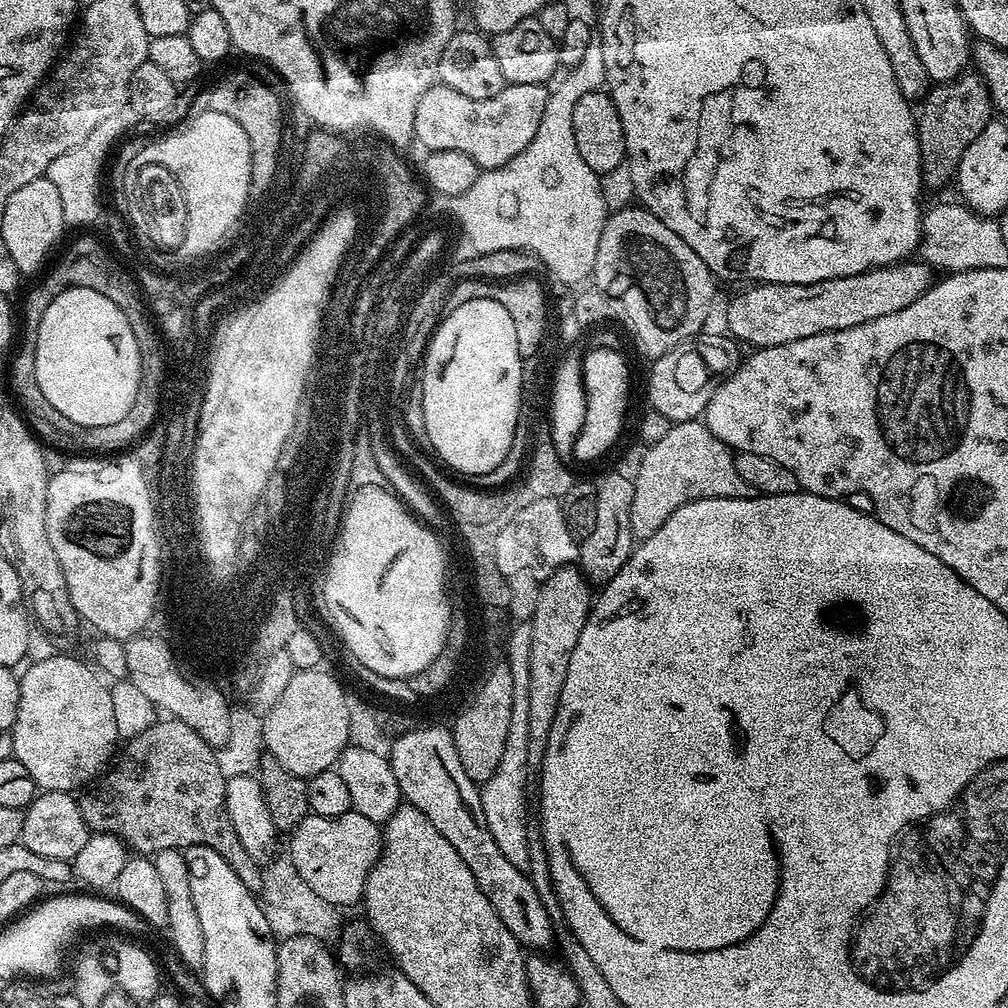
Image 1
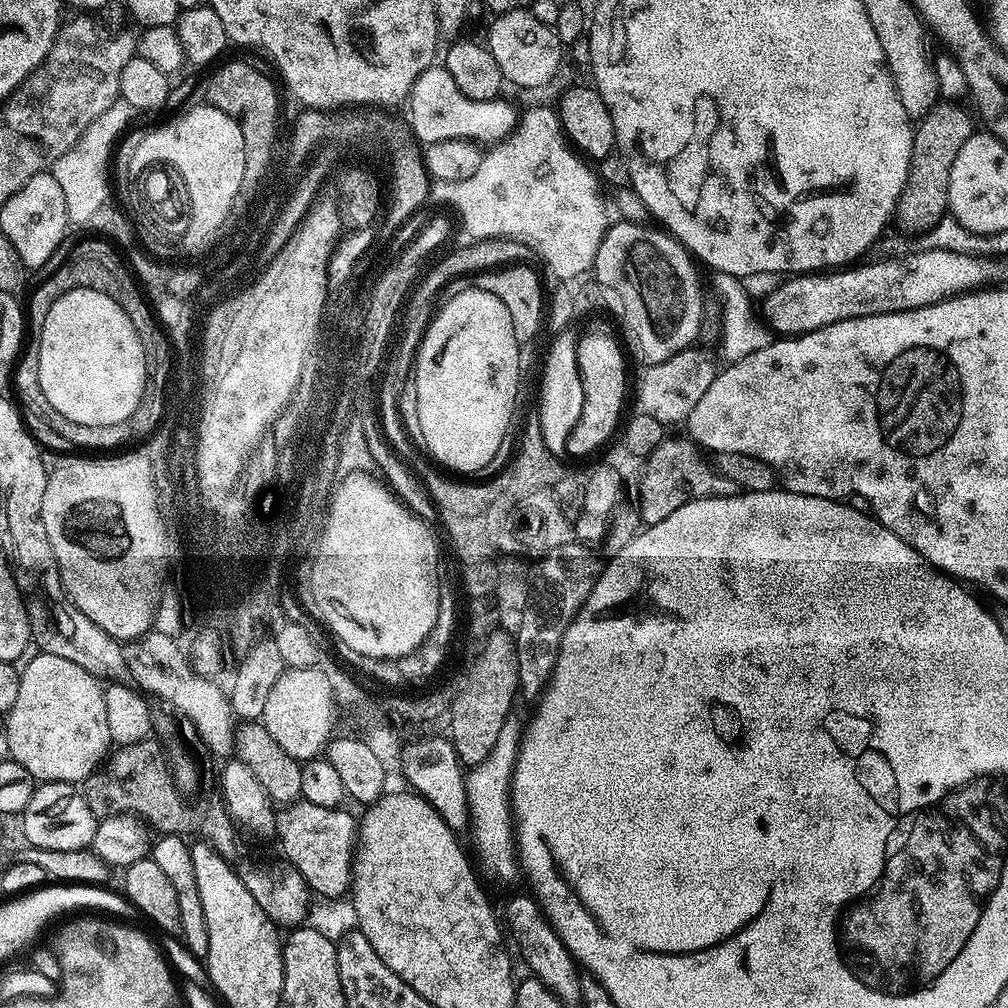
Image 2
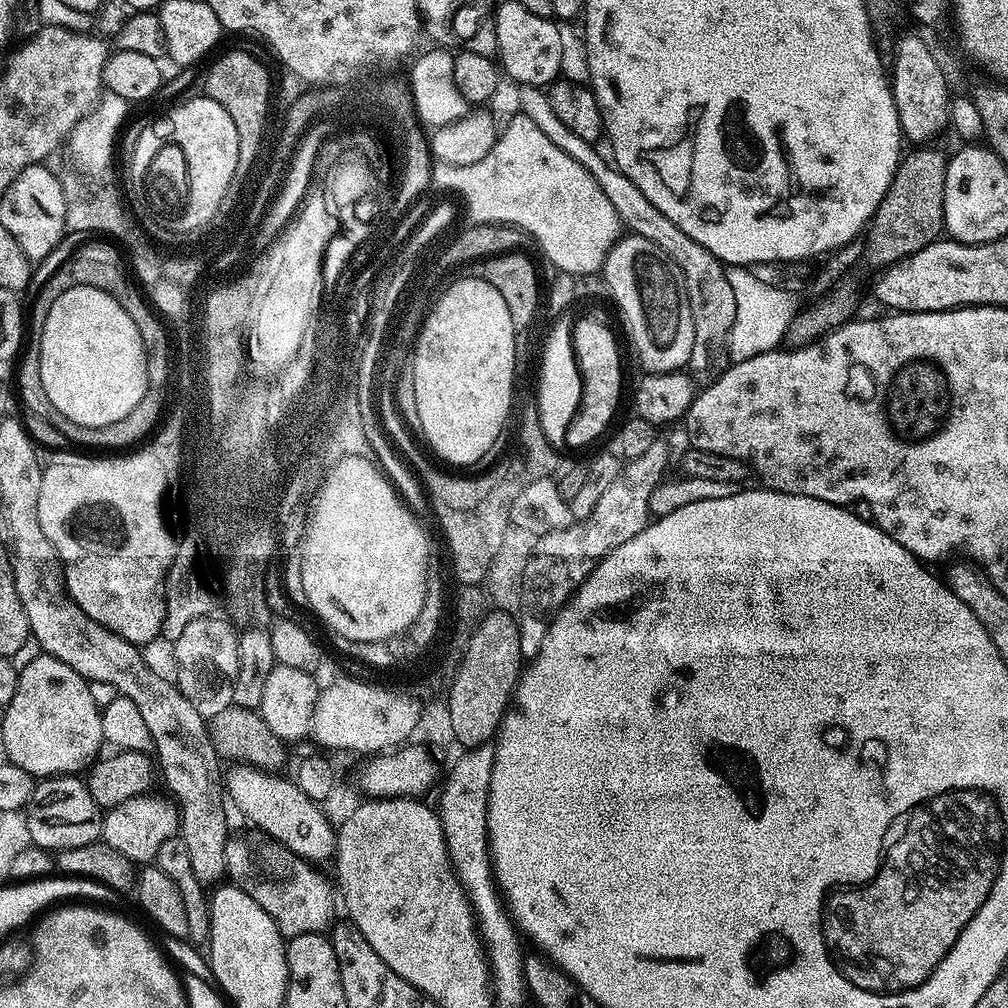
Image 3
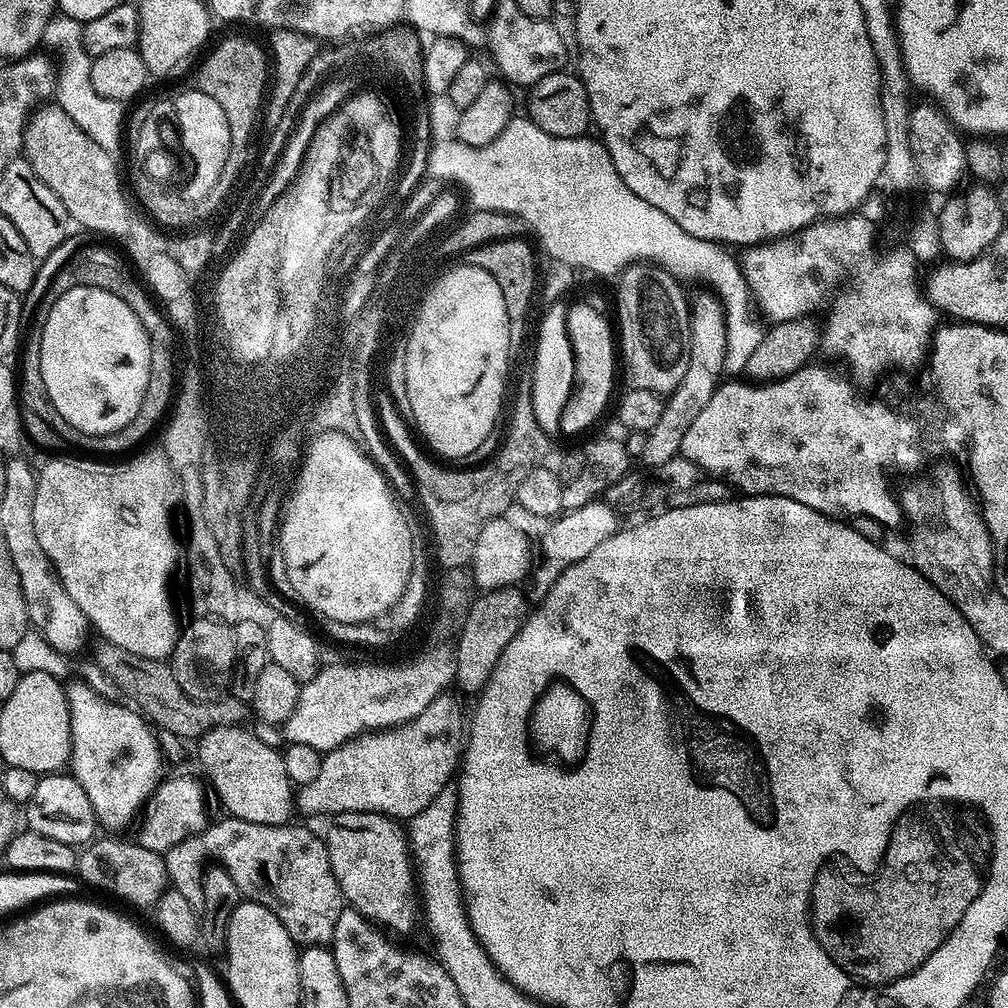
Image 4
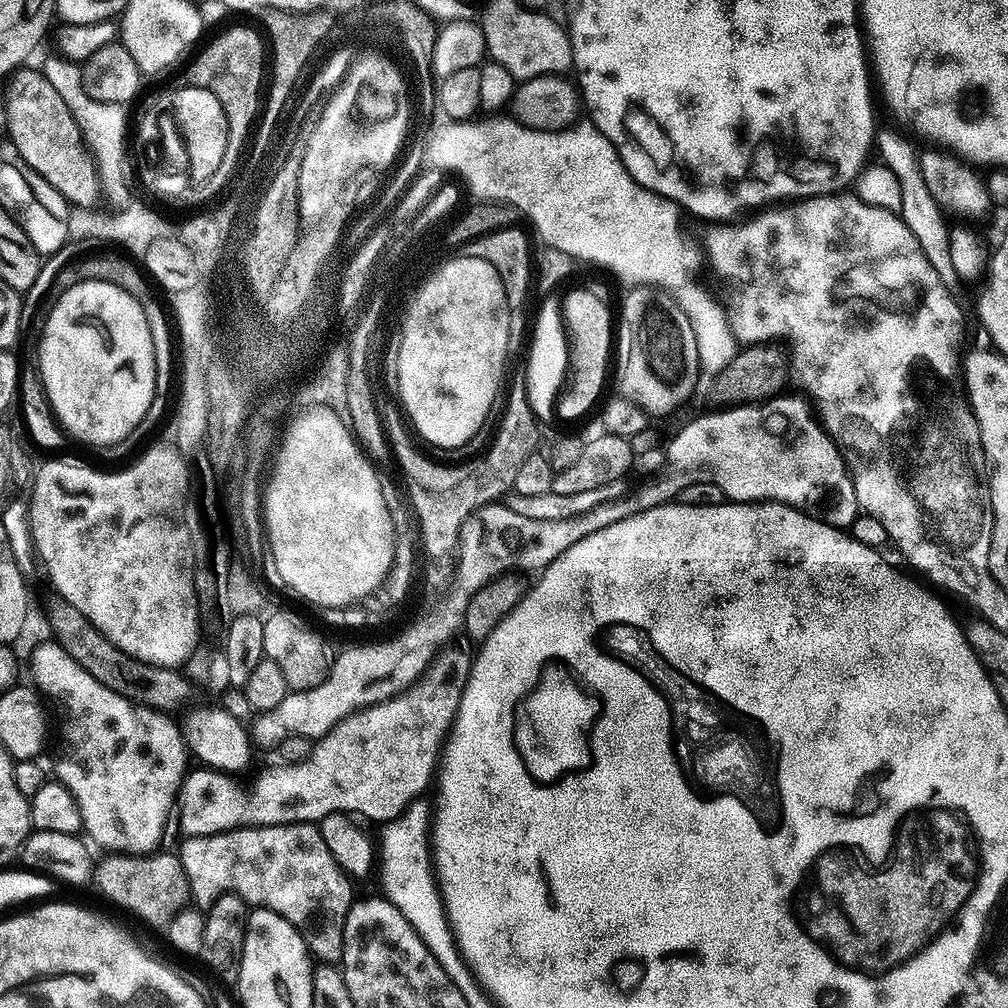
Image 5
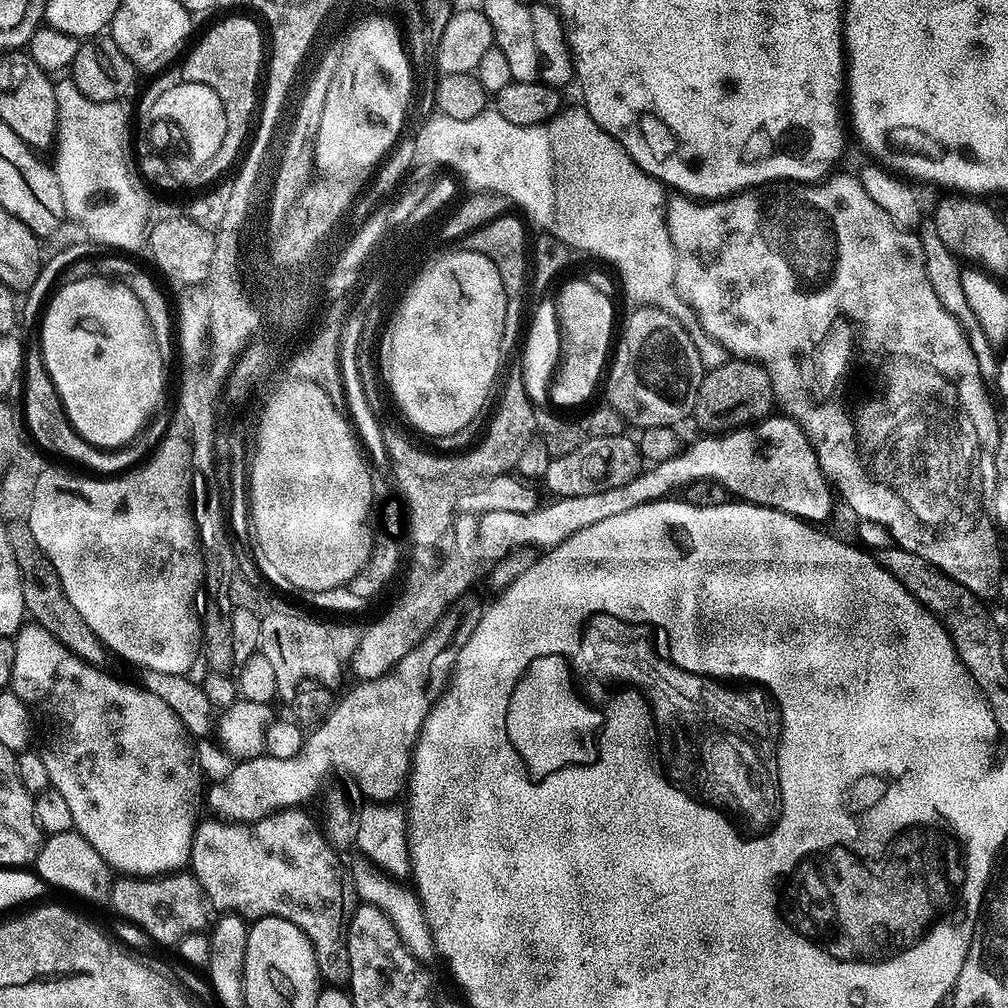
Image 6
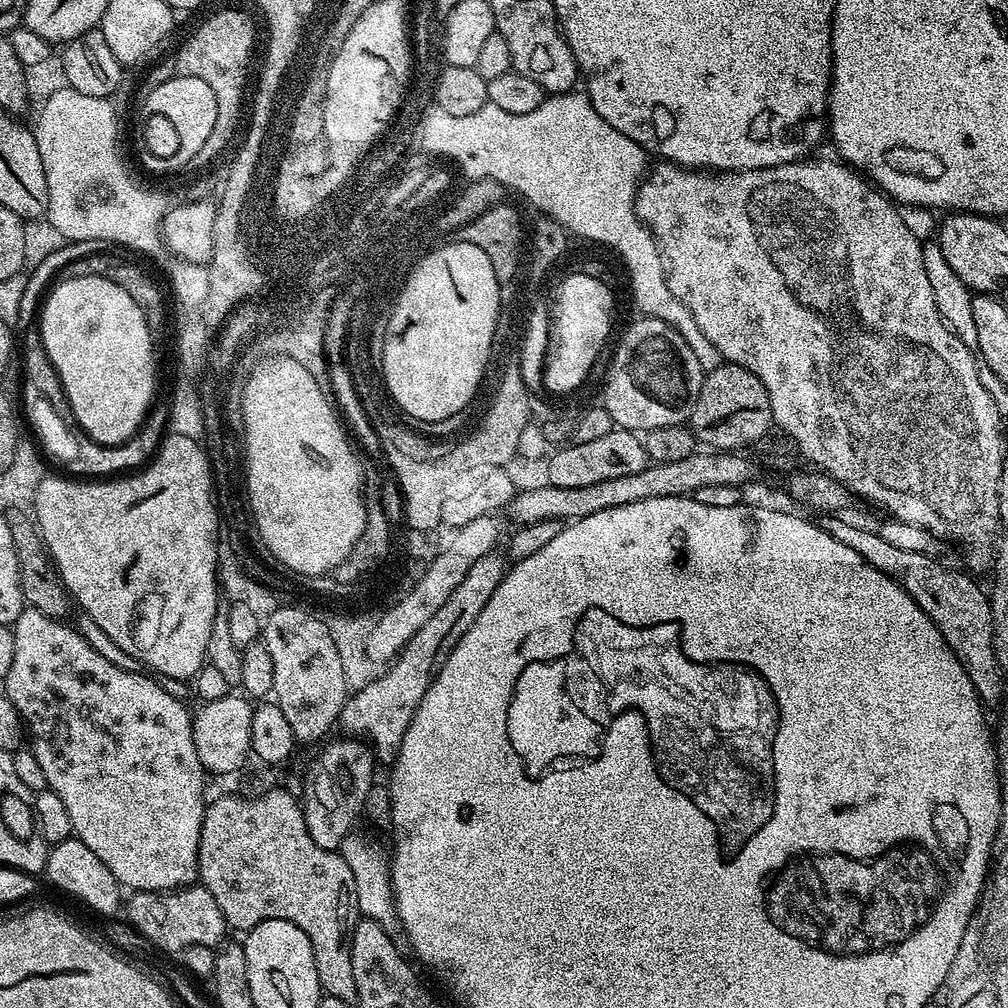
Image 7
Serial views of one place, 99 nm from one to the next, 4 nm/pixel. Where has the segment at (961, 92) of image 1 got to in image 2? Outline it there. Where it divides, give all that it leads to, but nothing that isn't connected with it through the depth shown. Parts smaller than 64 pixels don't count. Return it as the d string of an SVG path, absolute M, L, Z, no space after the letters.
M940 102L915 125L912 133L912 157L908 181L896 203L895 219L904 232L921 234L930 231L948 212L950 170L966 138L974 131L972 120L956 102Z

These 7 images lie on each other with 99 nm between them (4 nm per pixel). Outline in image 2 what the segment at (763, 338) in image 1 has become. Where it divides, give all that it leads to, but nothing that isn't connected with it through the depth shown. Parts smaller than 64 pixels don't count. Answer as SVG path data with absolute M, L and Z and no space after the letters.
M912 250L909 256L900 256L897 260L880 260L877 264L861 263L827 274L796 274L785 279L788 281L781 288L774 289L765 298L764 314L771 331L788 338L793 334L813 332L846 318L914 310L940 304L951 296L962 296L965 292L983 289L991 285L988 284L991 280L1000 282L1004 272L998 261L987 255L950 250Z

